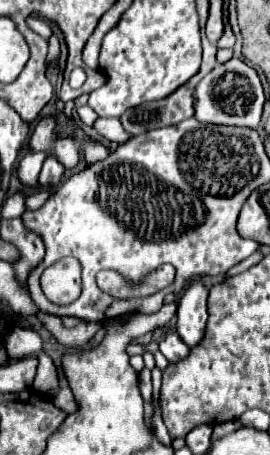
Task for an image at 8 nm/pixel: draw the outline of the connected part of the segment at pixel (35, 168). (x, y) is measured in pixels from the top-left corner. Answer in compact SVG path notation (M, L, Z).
M29 152L21 164L19 164L19 180L25 186L37 186L37 176L41 172L41 164L43 160L49 156L51 152Z

